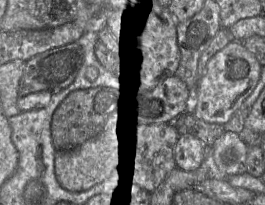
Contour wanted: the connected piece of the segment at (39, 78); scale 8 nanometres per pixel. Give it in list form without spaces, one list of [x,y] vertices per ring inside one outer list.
[[[78,42],[37,54],[25,62],[19,87],[57,94],[74,81],[83,60]]]

